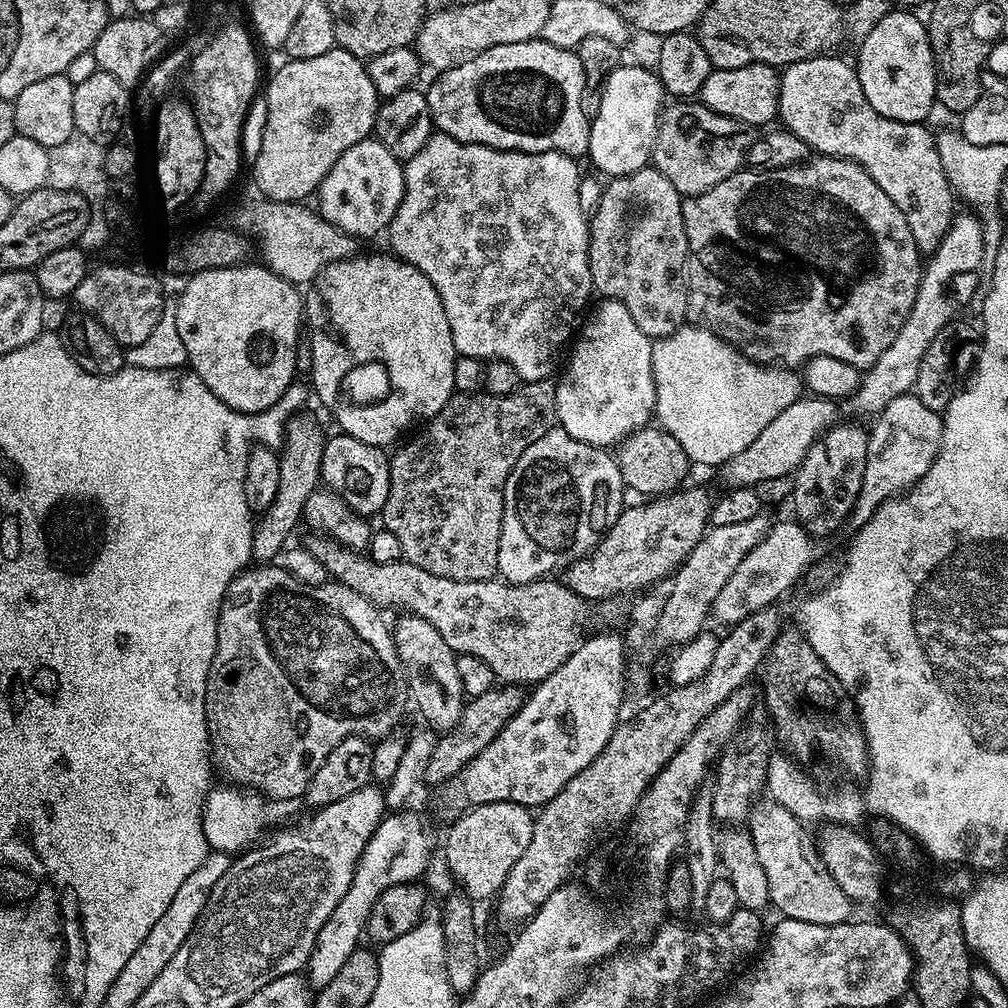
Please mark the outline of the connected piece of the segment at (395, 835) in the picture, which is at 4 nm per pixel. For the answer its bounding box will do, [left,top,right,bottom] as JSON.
[306,810,438,989]

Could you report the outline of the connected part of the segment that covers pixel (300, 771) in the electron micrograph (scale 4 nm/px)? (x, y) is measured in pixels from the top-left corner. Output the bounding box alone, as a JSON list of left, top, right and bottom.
[204,566,409,801]

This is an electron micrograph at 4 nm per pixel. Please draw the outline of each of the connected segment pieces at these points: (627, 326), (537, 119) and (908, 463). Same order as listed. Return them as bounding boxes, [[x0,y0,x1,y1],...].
[[555,298,656,449],[426,38,590,158],[846,393,943,531]]

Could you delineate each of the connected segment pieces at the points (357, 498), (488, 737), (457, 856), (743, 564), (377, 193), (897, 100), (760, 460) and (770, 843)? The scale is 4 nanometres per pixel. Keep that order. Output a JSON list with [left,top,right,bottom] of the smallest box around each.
[[321,435,390,518],[424,683,526,786],[443,802,534,902],[711,521,817,626],[318,138,404,238],[854,10,936,124],[722,395,837,488],[746,798,854,926]]

